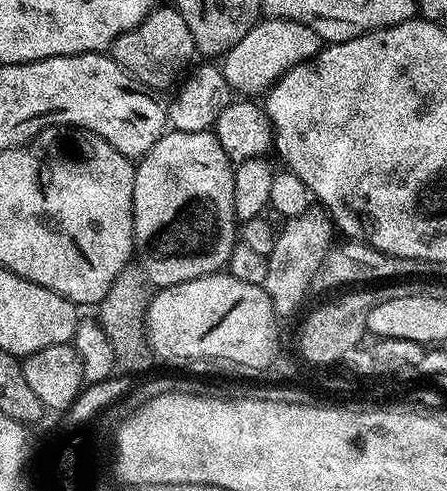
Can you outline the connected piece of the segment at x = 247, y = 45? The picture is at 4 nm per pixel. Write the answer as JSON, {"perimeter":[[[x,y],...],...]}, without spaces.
{"perimeter":[[[263,18],[252,26],[241,42],[237,42],[237,46],[233,46],[222,57],[221,71],[230,91],[239,92],[235,94],[243,98],[255,98],[258,92],[263,94],[270,90],[290,68],[296,68],[304,60],[318,56],[320,51],[319,35],[309,26],[292,20]]]}

